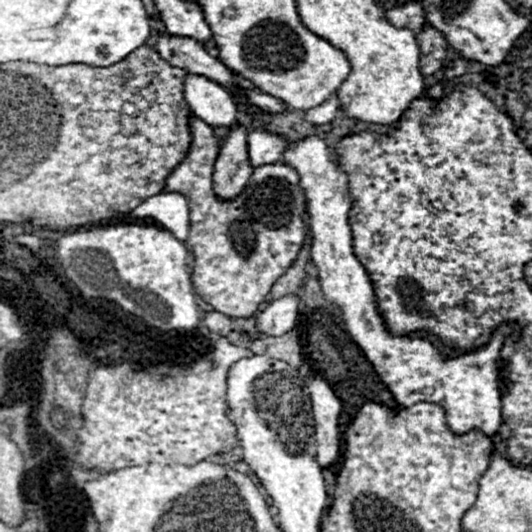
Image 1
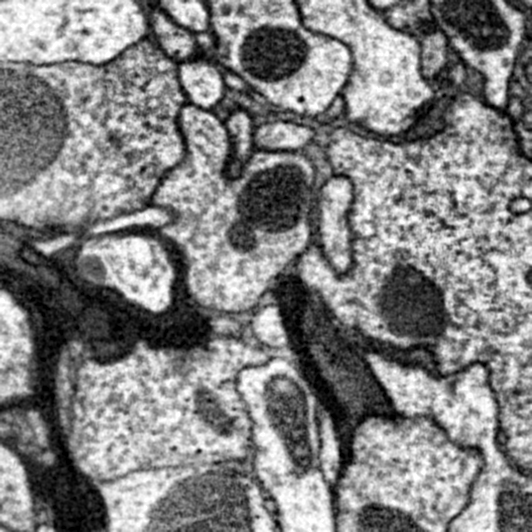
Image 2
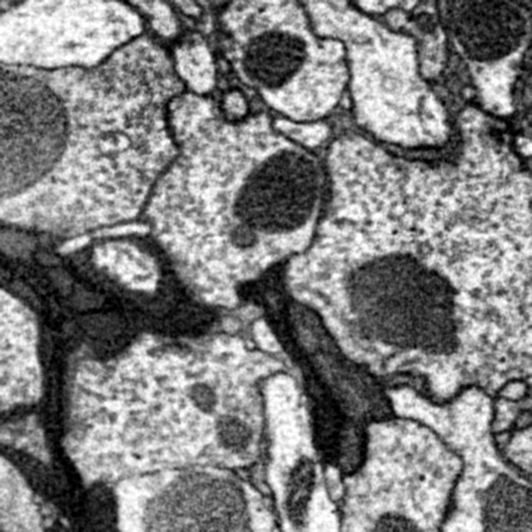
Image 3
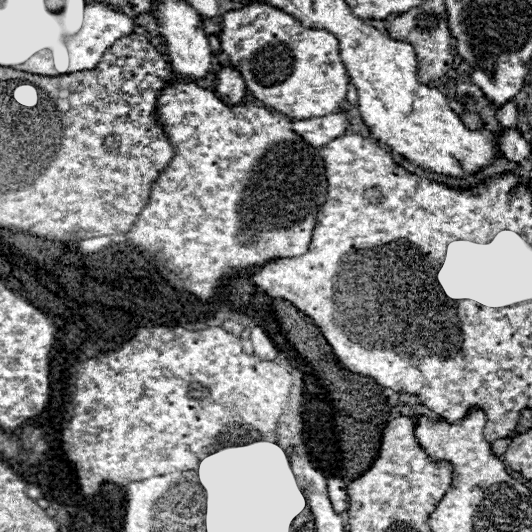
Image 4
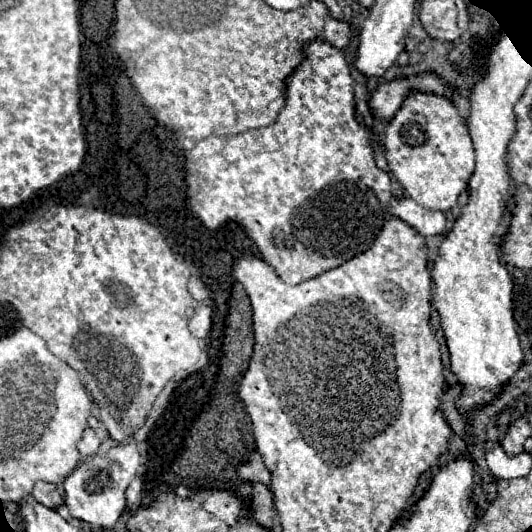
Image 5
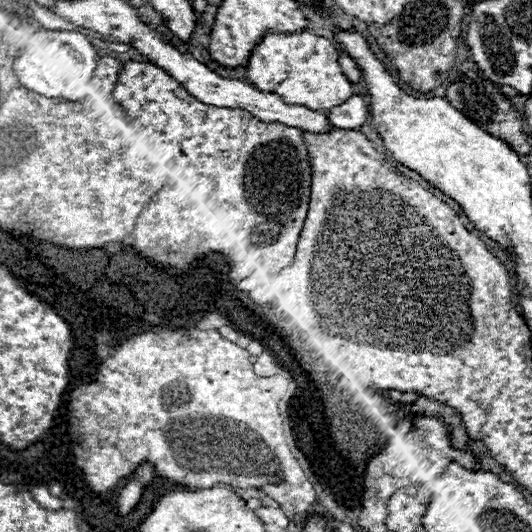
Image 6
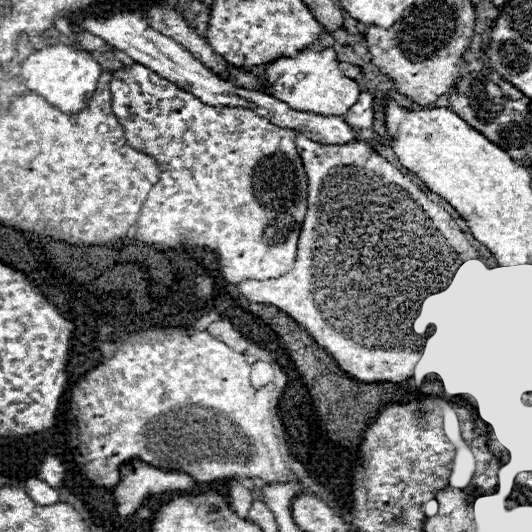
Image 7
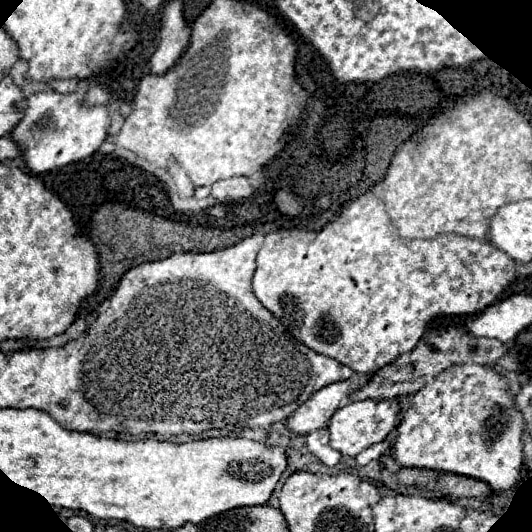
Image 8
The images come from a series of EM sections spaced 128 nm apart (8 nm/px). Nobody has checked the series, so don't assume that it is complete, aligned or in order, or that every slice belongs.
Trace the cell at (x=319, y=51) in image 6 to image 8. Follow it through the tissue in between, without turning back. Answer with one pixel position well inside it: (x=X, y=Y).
(x=356, y=425)

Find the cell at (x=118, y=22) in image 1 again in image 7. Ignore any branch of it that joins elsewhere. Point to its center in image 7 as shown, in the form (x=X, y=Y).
(x=67, y=77)

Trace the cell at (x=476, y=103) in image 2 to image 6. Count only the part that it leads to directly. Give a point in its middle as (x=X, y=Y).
(x=402, y=296)

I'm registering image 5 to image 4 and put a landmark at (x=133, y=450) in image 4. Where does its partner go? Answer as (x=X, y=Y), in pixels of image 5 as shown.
(x=41, y=295)

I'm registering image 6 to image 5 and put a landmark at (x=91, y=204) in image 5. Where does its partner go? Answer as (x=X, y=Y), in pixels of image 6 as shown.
(x=104, y=354)

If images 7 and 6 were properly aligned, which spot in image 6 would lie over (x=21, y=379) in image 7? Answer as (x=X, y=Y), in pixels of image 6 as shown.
(x=24, y=382)

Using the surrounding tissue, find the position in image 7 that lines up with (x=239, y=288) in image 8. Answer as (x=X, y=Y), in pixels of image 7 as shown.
(x=300, y=273)

